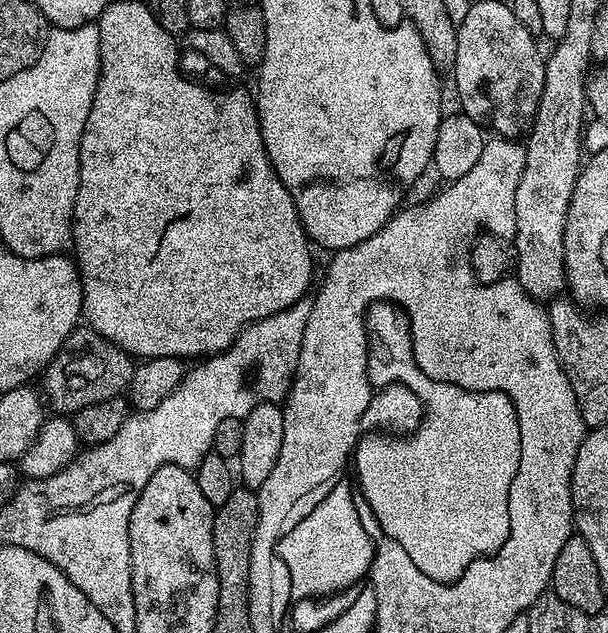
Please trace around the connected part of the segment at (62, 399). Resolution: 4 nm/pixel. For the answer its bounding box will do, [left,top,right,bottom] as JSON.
[40,326,132,414]

